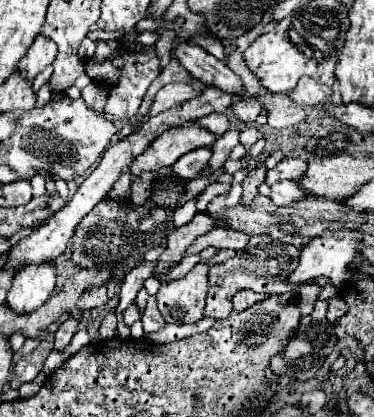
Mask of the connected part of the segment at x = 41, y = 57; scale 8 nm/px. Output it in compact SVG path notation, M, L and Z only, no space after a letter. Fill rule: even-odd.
M40 33L30 45L30 49L26 51L26 55L20 59L18 69L24 77L34 81L34 77L56 59L56 53L58 53L58 47Z

